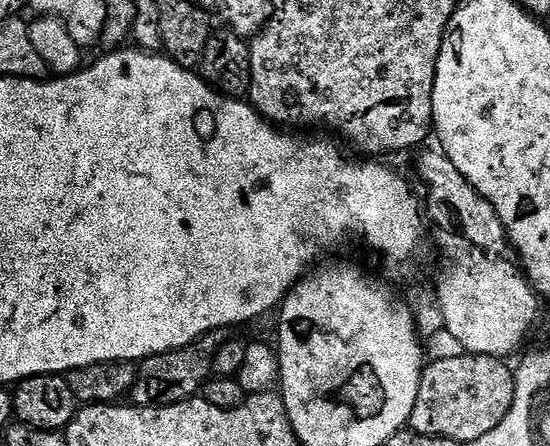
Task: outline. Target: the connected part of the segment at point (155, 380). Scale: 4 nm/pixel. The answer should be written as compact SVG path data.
M225 330L210 331L187 347L148 357L141 364L138 379L128 394L129 402L135 407L167 407L195 398L207 379L211 378L216 352L220 350L220 345L226 343L227 338Z

